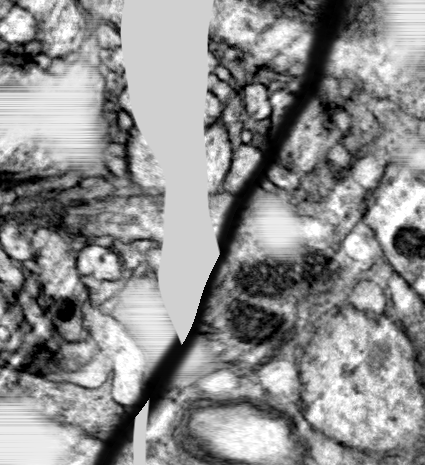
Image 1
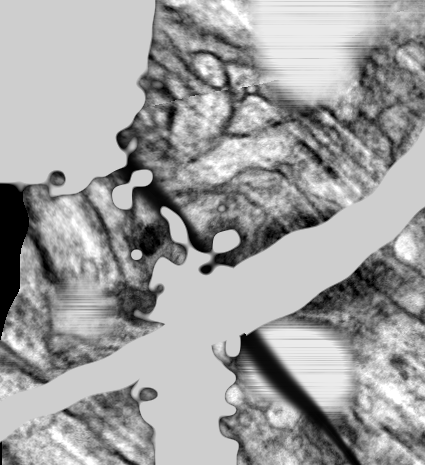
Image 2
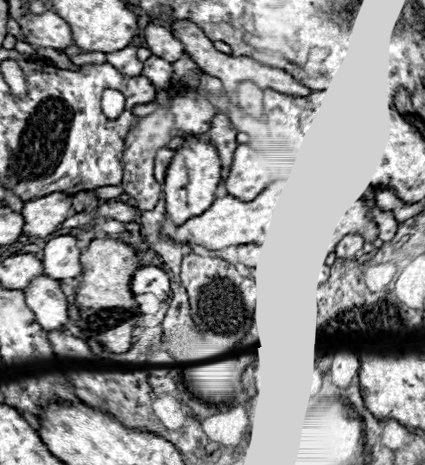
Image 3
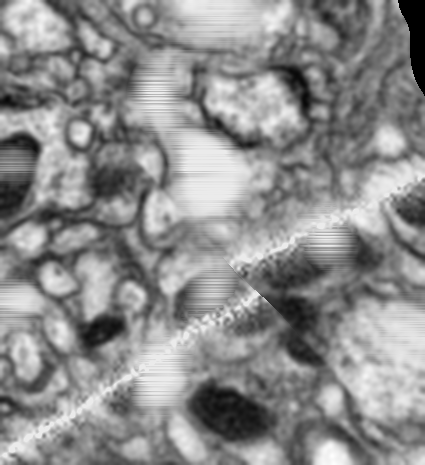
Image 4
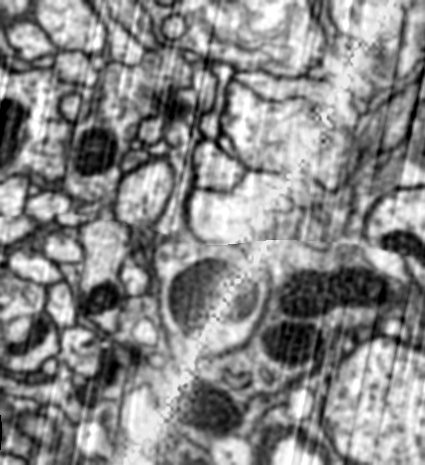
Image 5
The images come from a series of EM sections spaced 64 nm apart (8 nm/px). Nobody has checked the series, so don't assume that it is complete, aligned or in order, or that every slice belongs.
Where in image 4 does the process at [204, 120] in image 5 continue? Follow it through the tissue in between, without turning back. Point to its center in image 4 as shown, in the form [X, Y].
[191, 109]

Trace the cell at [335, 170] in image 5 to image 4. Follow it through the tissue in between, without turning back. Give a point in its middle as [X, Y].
[303, 152]

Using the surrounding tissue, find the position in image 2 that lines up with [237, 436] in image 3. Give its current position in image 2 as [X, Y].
[299, 426]

